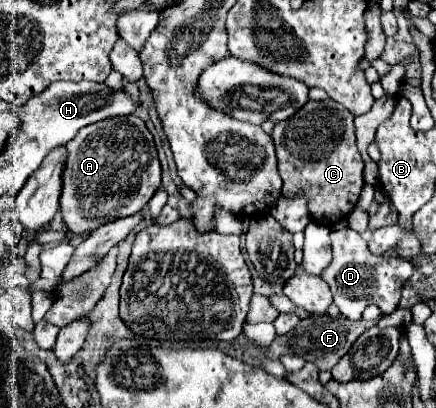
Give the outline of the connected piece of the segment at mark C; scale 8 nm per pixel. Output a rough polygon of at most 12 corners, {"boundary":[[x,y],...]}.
{"boundary":[[308,101],[274,125],[282,195],[316,223],[356,207],[354,115]]}

